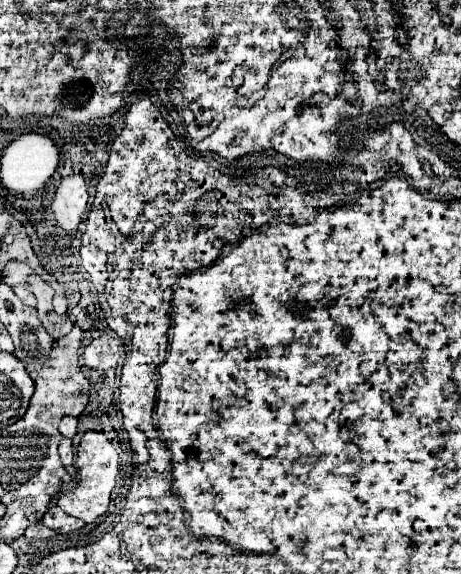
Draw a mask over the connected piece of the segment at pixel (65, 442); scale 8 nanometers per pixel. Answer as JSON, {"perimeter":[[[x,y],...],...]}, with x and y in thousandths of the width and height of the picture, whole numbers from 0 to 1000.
{"perimeter":[[[137,763],[132,774],[128,774],[128,791],[132,791],[132,805],[141,812],[150,812],[158,805],[158,777],[154,777],[154,767],[150,763]]]}

